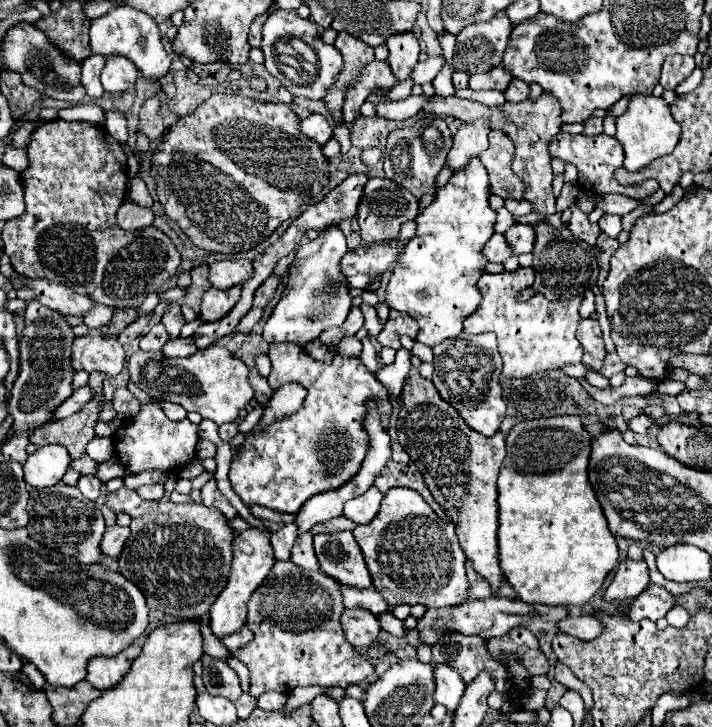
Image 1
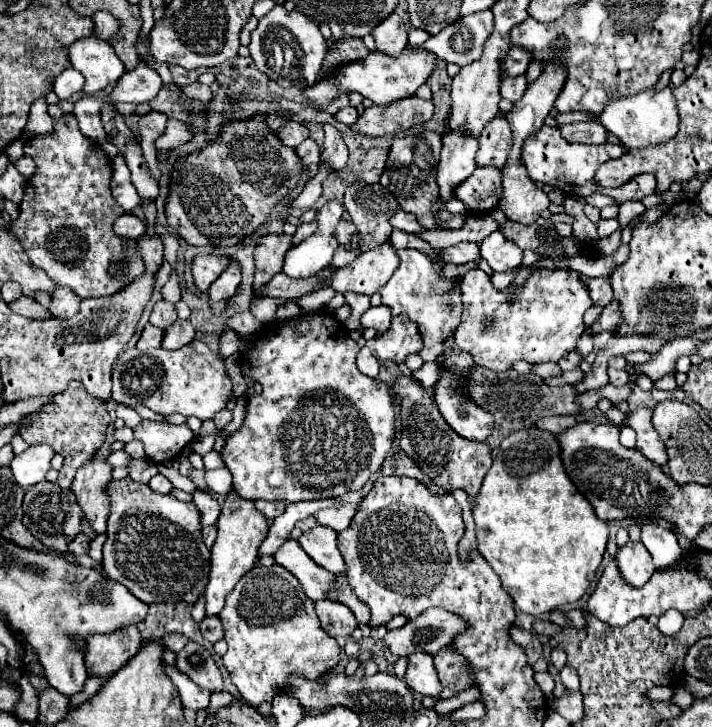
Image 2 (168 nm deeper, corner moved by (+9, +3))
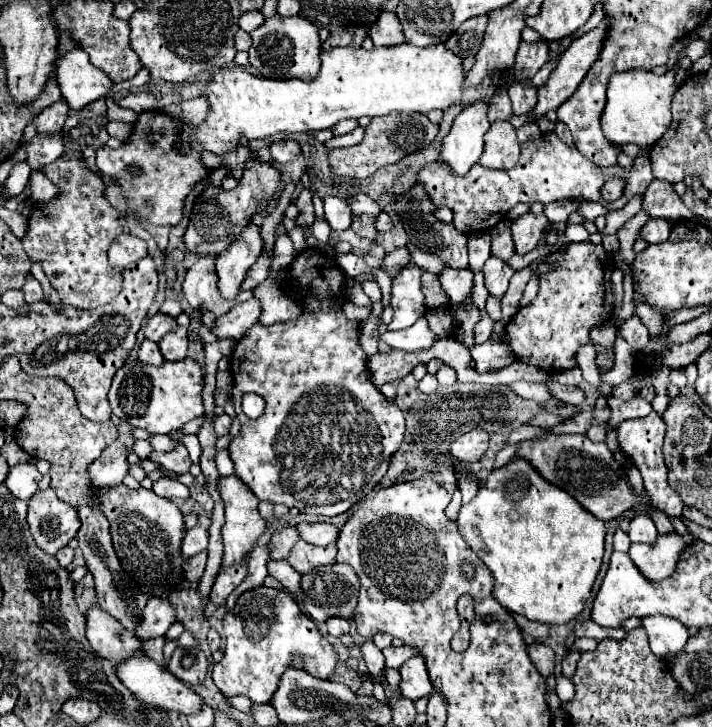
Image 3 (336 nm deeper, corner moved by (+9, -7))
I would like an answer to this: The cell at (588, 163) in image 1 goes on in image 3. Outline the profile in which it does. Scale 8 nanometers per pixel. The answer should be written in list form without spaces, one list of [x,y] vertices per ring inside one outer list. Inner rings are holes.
[[[543,133],[539,139],[529,139],[529,141],[521,143],[521,157],[519,157],[517,165],[509,171],[491,171],[477,163],[475,167],[471,167],[471,171],[467,175],[459,177],[459,175],[453,175],[447,165],[435,161],[419,171],[417,181],[427,189],[429,197],[433,199],[433,203],[437,207],[449,207],[453,211],[453,215],[455,215],[453,225],[459,231],[471,235],[471,233],[481,233],[481,231],[489,231],[491,227],[495,227],[495,223],[499,223],[501,217],[513,205],[517,205],[521,201],[523,203],[541,201],[547,205],[547,203],[563,201],[563,199],[587,199],[587,201],[601,203],[603,199],[599,195],[599,189],[607,177],[627,179],[623,197],[617,199],[615,203],[609,203],[607,205],[609,209],[621,209],[633,197],[643,197],[645,189],[653,181],[651,165],[643,151],[639,151],[635,155],[633,167],[629,167],[629,169],[623,169],[619,165],[601,169],[601,167],[595,167],[587,157],[583,157],[575,147],[569,147],[563,141],[559,141],[559,137],[555,133]]]

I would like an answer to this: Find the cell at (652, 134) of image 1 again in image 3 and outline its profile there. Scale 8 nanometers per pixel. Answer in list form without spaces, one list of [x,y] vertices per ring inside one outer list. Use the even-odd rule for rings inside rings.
[[[651,71],[615,73],[607,85],[607,105],[601,115],[601,129],[613,143],[635,143],[641,149],[655,145],[671,125],[671,99],[677,91],[673,71],[655,75]]]

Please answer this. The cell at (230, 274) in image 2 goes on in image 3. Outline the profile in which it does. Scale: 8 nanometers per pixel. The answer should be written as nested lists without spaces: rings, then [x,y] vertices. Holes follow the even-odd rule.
[[[247,225],[239,243],[233,243],[225,249],[215,263],[219,277],[219,293],[223,299],[233,299],[241,291],[241,283],[247,275],[247,269],[257,261],[263,251],[263,239],[255,225]]]

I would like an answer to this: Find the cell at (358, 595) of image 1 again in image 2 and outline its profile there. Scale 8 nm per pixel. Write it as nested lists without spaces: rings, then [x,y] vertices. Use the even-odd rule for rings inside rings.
[[[285,541],[281,545],[281,549],[273,555],[275,557],[275,563],[285,567],[287,571],[291,571],[305,595],[311,599],[311,601],[319,601],[323,599],[323,593],[327,593],[327,589],[331,587],[331,581],[333,581],[333,575],[327,573],[323,567],[315,565],[301,549],[301,545],[297,541]]]

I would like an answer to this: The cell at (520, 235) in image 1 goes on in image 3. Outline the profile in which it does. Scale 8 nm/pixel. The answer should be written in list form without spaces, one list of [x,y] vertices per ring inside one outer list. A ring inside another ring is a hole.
[[[491,255],[483,267],[483,275],[485,275],[485,287],[491,295],[495,297],[503,297],[507,287],[509,287],[509,279],[515,275],[515,271],[507,265],[507,261]]]

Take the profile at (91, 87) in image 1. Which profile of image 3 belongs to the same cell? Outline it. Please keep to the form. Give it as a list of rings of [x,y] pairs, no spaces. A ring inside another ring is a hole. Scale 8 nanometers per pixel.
[[[63,97],[53,103],[51,107],[45,107],[37,117],[35,117],[35,123],[37,123],[37,131],[47,135],[47,133],[61,133],[61,127],[65,123],[65,119],[69,117],[69,107],[67,103],[63,103]]]

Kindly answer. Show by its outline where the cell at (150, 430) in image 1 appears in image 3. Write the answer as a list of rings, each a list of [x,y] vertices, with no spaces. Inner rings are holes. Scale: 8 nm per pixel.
[[[175,441],[175,449],[167,451],[167,453],[159,453],[159,451],[151,451],[149,461],[159,463],[161,467],[165,467],[167,471],[173,473],[187,473],[191,467],[191,459],[189,453],[185,449],[185,445],[181,441]]]

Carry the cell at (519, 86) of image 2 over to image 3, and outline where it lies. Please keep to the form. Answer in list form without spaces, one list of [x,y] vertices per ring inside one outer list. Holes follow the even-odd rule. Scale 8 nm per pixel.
[[[515,81],[509,87],[509,97],[511,97],[511,103],[513,103],[513,113],[515,115],[525,115],[537,103],[537,89],[529,83]]]

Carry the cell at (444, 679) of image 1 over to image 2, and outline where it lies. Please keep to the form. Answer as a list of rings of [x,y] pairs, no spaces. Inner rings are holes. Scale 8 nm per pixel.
[[[411,653],[407,657],[407,673],[405,683],[411,685],[419,695],[439,695],[439,677],[433,665],[433,657],[429,653]]]

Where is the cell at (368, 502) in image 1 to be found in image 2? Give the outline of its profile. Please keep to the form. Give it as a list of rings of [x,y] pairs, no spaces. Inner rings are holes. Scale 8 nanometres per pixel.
[[[337,503],[329,509],[323,509],[323,511],[315,513],[313,517],[317,519],[319,525],[329,527],[329,529],[339,533],[339,531],[347,529],[347,525],[351,523],[351,517],[355,515],[355,509],[357,509],[357,503]]]

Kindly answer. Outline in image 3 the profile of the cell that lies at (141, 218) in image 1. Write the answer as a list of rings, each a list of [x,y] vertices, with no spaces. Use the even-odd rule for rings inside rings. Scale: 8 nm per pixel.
[[[129,233],[119,235],[109,247],[109,263],[111,267],[119,269],[125,269],[127,265],[139,261],[143,255],[147,255],[147,243]]]

